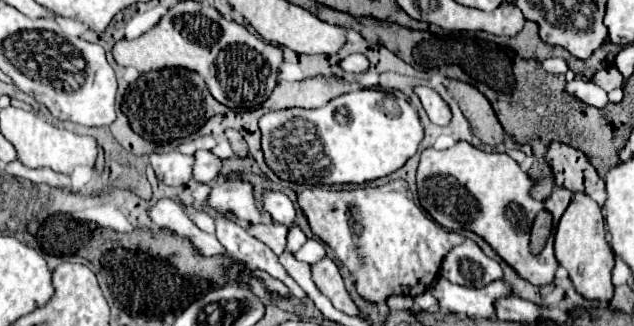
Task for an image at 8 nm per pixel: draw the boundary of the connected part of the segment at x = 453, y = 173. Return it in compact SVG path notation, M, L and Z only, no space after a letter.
M459 141L455 147L445 151L425 149L417 169L421 207L437 223L451 231L469 229L477 233L507 265L515 269L521 279L527 279L533 285L549 285L555 279L555 269L559 265L552 244L554 236L539 255L533 255L529 251L529 233L535 215L541 210L552 214L556 228L570 204L571 193L565 188L555 187L547 200L537 201L529 195L531 185L533 181L507 153L485 153L467 141Z

